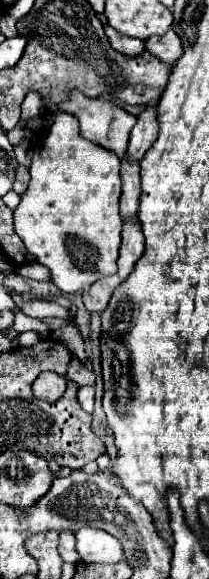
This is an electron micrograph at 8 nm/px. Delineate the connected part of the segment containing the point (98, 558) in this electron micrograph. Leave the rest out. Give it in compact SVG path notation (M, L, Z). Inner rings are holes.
M83 527L77 531L77 551L85 563L117 563L123 559L121 541L103 529Z

